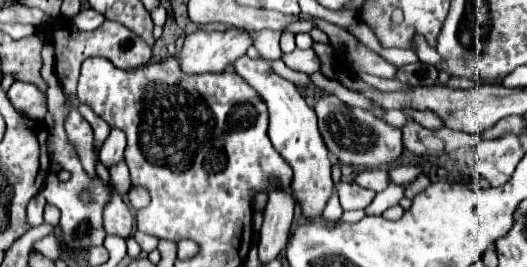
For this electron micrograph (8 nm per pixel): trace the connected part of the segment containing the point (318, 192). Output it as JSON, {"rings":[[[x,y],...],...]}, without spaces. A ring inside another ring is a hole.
{"rings":[[[242,56],[234,62],[236,74],[240,74],[266,102],[268,112],[270,112],[270,124],[268,124],[268,136],[276,152],[290,162],[294,170],[294,180],[292,180],[292,194],[294,198],[302,204],[302,212],[306,218],[316,218],[322,214],[326,200],[330,198],[334,184],[330,178],[330,160],[328,160],[328,150],[326,144],[318,132],[316,126],[316,114],[314,110],[304,102],[302,94],[298,88],[280,78],[276,72],[272,72],[270,64],[266,60],[252,60],[248,56]]]}

